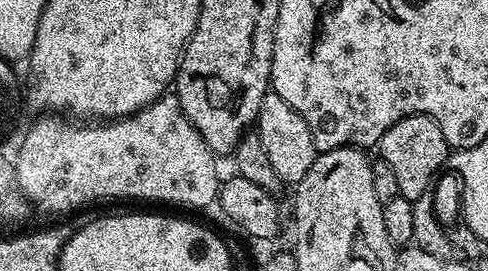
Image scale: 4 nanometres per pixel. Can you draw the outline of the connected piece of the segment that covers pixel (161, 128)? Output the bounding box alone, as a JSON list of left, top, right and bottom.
[16,93,219,217]

